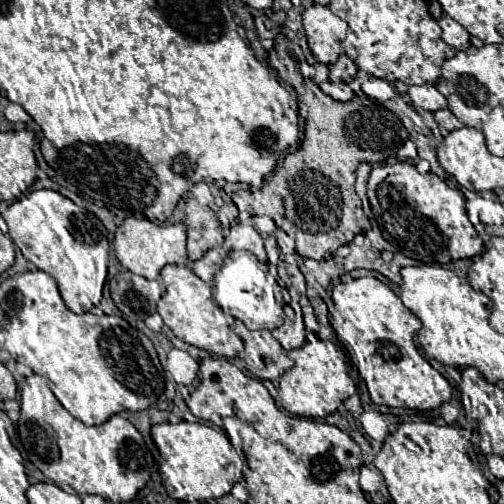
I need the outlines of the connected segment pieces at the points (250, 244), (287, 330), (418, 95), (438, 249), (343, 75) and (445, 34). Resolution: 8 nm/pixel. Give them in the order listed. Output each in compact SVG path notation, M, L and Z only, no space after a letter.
M234 224L224 240L224 250L250 250L260 262L266 262L262 236L252 226Z
M292 306L292 310L294 310L294 316L288 318L280 328L272 330L274 338L278 338L284 350L300 348L306 342L306 328L302 322L302 312L298 306Z
M422 84L422 86L410 86L408 88L408 96L412 98L414 106L436 112L442 108L448 108L446 98L436 90L434 84Z
M410 162L374 166L368 178L368 200L376 222L380 224L382 236L408 258L424 264L448 264L458 258L472 258L482 250L482 238L474 230L464 208L464 194L460 190L452 190L432 172L420 174Z
M340 54L340 58L330 66L330 80L332 82L350 82L356 76L356 72L358 72L356 64L346 54Z
M442 16L442 18L438 20L438 24L440 24L440 28L442 28L442 40L444 40L446 44L454 46L456 50L462 50L462 48L470 46L470 34L468 34L456 20L452 20L452 18L448 18L448 16Z

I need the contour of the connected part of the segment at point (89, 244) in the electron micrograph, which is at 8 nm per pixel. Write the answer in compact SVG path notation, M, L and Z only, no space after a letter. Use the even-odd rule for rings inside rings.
M36 190L36 192L30 192L26 198L22 198L22 200L16 200L14 204L10 204L4 212L2 212L2 218L6 220L6 224L8 224L8 232L10 232L10 238L12 238L12 242L20 248L20 252L24 254L24 258L26 260L30 260L38 270L42 270L42 272L46 272L46 274L50 274L56 282L58 282L58 290L60 290L60 294L62 294L62 300L64 300L64 304L74 312L74 314L84 314L86 312L90 312L94 315L101 316L104 313L101 307L101 300L103 297L110 295L104 295L103 289L107 278L108 272L108 252L110 252L110 244L108 244L108 238L106 238L106 234L108 234L108 230L104 228L104 224L92 214L92 212L88 212L86 208L80 208L80 206L76 206L72 200L68 200L66 196L62 196L60 192L54 192L54 190Z

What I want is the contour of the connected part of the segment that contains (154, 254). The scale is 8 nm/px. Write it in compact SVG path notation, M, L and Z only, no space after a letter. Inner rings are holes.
M129 215L122 226L118 226L116 236L114 236L114 254L118 262L128 268L130 272L144 276L148 280L158 278L160 270L168 264L178 264L184 266L188 262L186 254L186 226L172 224L170 226L162 225L144 218L136 220L135 216Z

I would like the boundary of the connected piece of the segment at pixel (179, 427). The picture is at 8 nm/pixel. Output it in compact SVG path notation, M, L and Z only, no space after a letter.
M184 420L152 426L151 438L160 453L156 461L170 498L201 502L208 498L220 498L232 490L236 478L243 477L242 467L246 460L242 451L235 450L226 435L210 426L190 424Z

